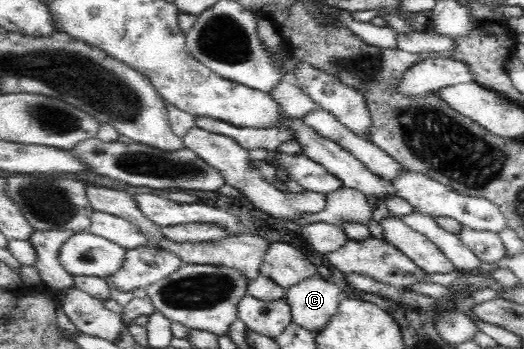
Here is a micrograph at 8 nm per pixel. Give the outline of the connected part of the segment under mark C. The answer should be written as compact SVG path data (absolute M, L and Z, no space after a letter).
M312 276L285 290L293 323L314 333L322 330L338 312L342 294L330 280Z

